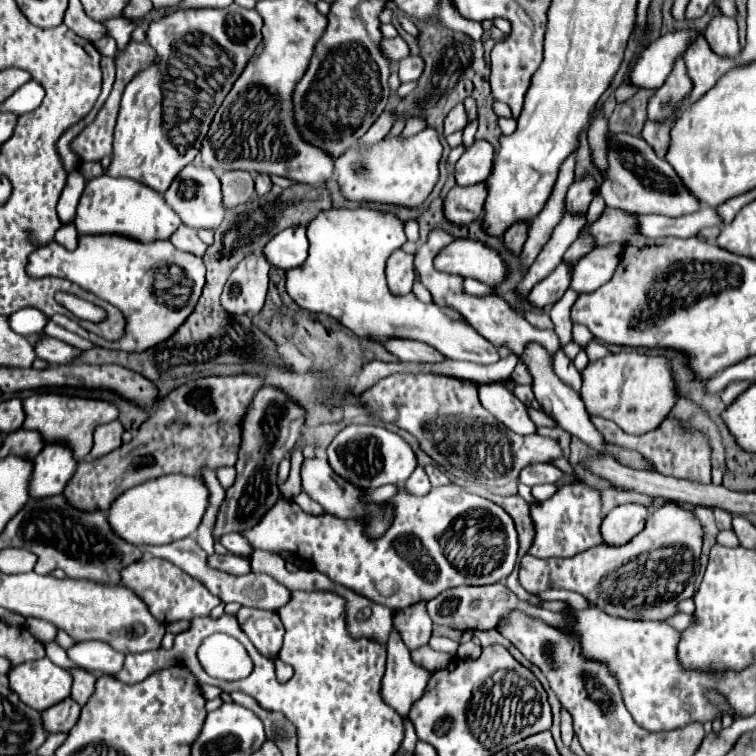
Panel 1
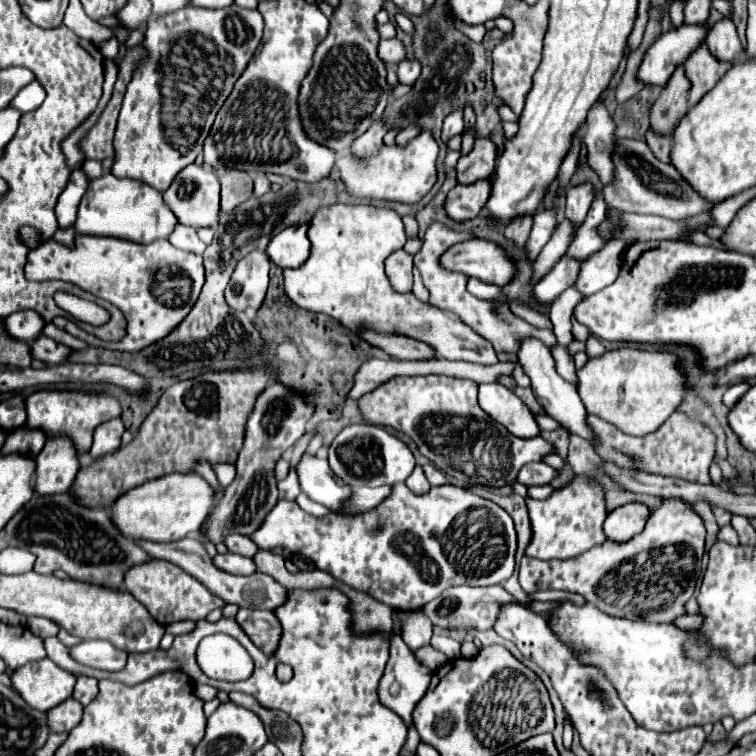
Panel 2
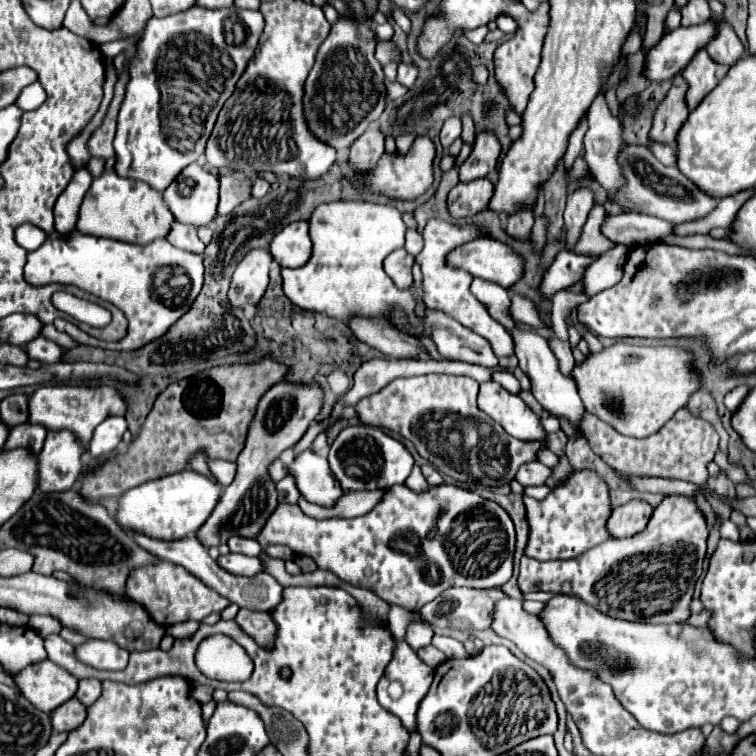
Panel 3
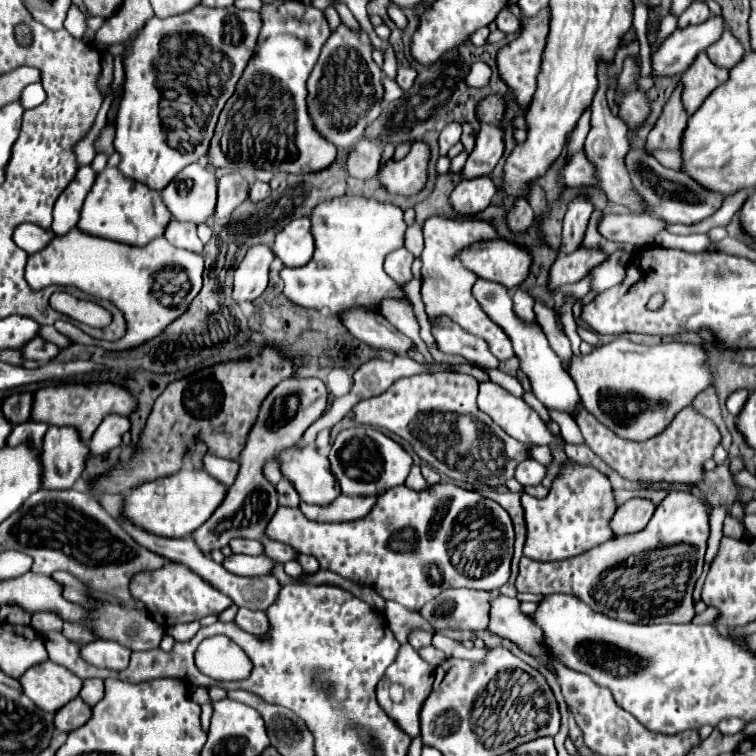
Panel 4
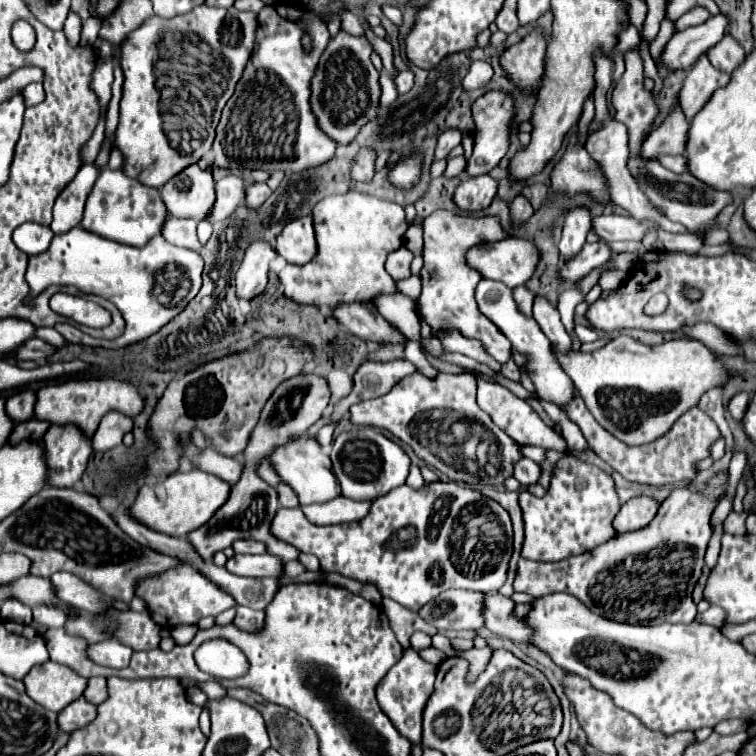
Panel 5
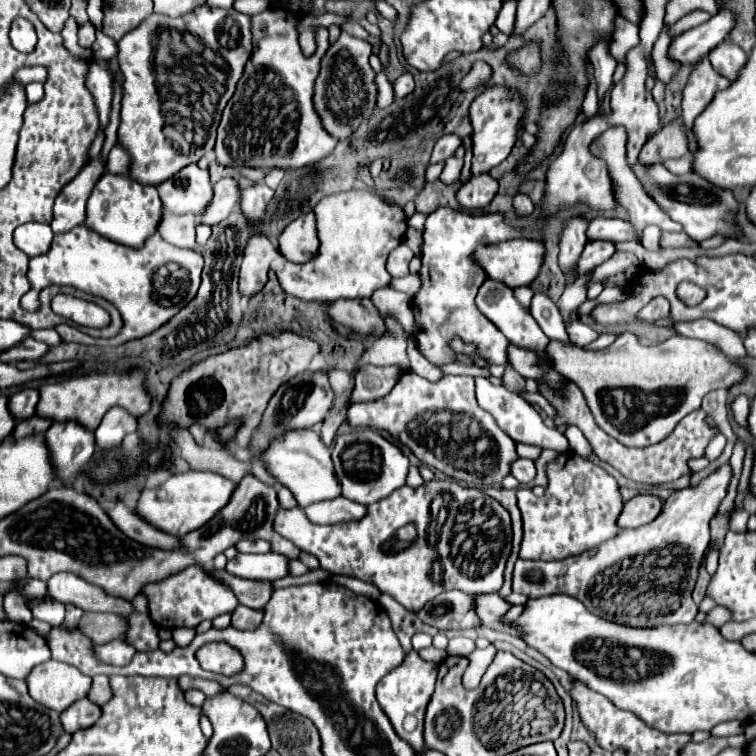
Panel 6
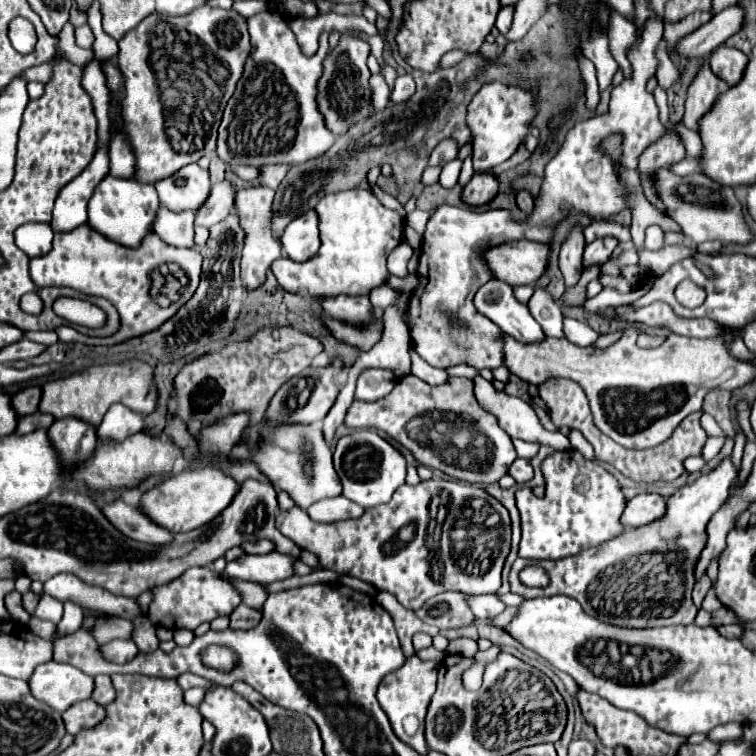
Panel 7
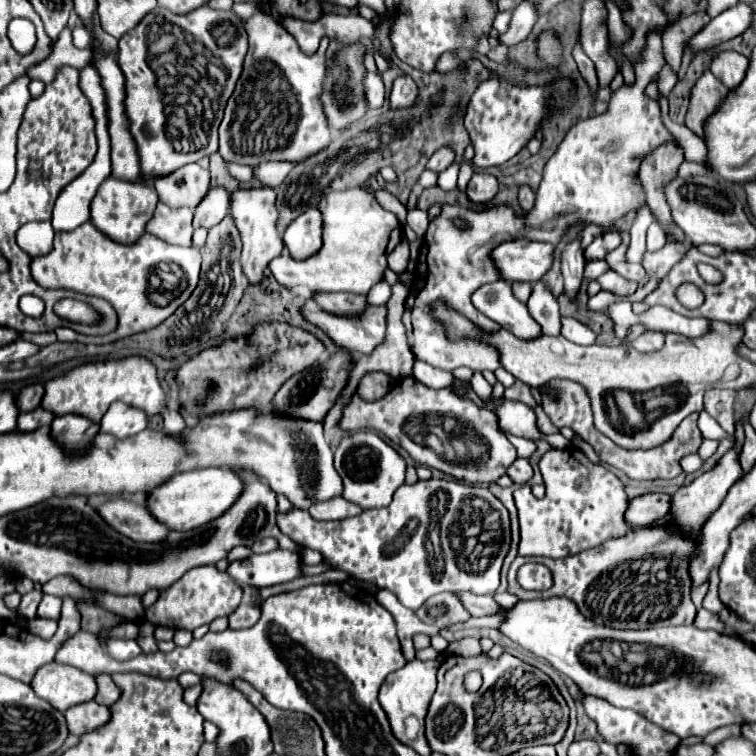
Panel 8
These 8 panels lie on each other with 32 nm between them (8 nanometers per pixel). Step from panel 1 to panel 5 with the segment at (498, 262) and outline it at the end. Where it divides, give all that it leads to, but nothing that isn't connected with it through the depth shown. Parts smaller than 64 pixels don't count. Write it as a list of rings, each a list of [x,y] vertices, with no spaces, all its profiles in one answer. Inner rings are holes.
[[[508,238],[508,240],[500,240],[500,242],[490,244],[490,248],[486,248],[486,246],[472,248],[472,252],[466,254],[466,260],[484,278],[504,282],[508,288],[516,288],[516,286],[526,284],[532,278],[532,274],[534,274],[534,270],[538,266],[538,260],[540,260],[540,248],[530,240]]]

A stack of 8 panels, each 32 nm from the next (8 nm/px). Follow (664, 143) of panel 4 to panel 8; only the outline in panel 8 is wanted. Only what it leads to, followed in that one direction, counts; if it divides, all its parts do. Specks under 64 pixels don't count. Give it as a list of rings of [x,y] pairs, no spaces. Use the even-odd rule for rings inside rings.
[[[664,144],[656,152],[652,152],[642,162],[642,168],[640,168],[640,180],[648,194],[646,204],[648,204],[650,212],[654,214],[658,226],[664,230],[666,238],[676,244],[684,242],[684,232],[672,220],[664,188],[676,178],[678,166],[682,162],[684,162],[684,152],[674,144]]]

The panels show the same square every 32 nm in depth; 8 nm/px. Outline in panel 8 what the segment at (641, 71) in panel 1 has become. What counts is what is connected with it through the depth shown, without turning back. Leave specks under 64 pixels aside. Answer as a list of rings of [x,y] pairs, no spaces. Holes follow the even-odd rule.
[[[738,2],[736,6],[724,10],[720,16],[710,20],[710,24],[704,30],[700,30],[696,36],[690,38],[688,46],[694,48],[696,52],[714,48],[726,40],[744,34],[744,30],[750,24],[752,24],[752,8],[748,4]]]

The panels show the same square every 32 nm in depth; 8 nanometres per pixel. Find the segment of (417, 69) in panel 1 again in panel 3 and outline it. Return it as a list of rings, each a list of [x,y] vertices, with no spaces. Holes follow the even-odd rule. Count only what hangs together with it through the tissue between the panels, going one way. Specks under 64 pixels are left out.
[[[398,64],[398,78],[396,78],[396,80],[398,80],[402,86],[410,88],[410,86],[414,84],[416,76],[418,76],[418,70],[416,70],[414,64]]]

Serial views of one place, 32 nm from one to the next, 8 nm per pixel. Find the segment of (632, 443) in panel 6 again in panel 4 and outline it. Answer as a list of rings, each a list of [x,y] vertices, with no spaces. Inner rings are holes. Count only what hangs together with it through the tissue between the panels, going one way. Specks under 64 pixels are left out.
[[[618,336],[614,342],[604,344],[590,354],[572,354],[566,372],[572,376],[586,410],[594,414],[596,420],[610,428],[614,434],[632,442],[644,442],[662,434],[674,420],[674,416],[690,406],[694,398],[702,390],[710,388],[714,382],[714,370],[708,364],[708,356],[702,346],[684,342],[634,346],[632,342],[628,342],[626,336]],[[608,390],[626,400],[644,398],[646,406],[642,412],[634,414],[626,426],[620,426],[612,420],[612,416],[602,410],[602,402],[608,400]]]

